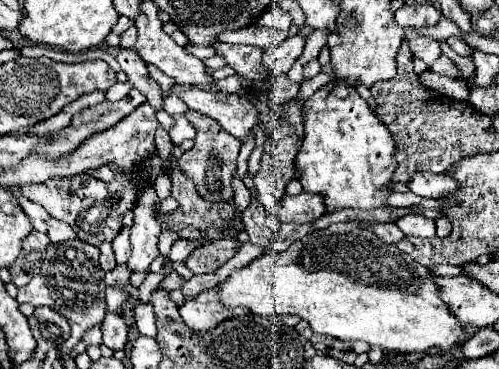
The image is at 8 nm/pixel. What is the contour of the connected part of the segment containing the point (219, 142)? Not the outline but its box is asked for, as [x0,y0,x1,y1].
[179,110,241,202]

